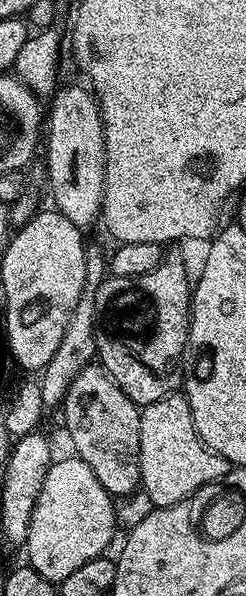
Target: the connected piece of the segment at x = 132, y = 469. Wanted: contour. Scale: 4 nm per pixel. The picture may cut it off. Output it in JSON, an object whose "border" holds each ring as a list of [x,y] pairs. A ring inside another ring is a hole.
{"border":[[[98,363],[86,364],[71,380],[61,405],[67,432],[71,435],[74,455],[97,474],[97,482],[113,498],[126,498],[140,487],[141,478],[141,411],[113,382],[113,378]]]}

